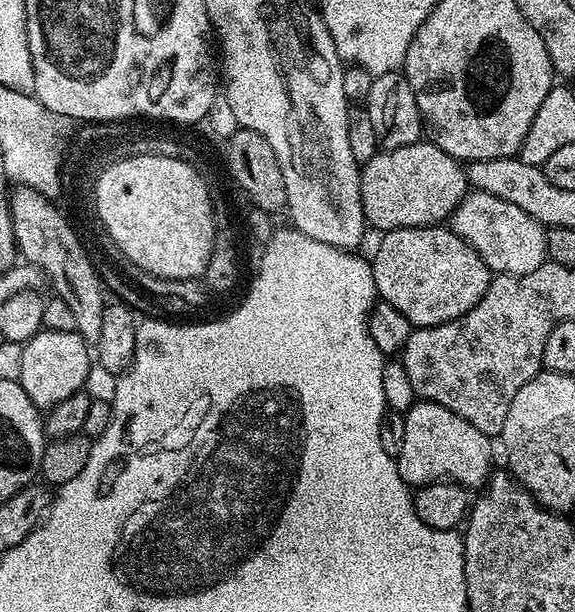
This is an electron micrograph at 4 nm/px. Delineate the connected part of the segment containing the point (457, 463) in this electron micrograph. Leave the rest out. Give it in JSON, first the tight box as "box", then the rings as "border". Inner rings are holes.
{"box":[395,402,494,490],"border":[[[416,402],[404,413],[406,435],[402,438],[402,450],[395,456],[398,474],[410,486],[433,482],[455,482],[469,490],[483,489],[494,471],[492,465],[493,441],[482,430],[477,430],[458,418],[454,410],[427,402]]]}

